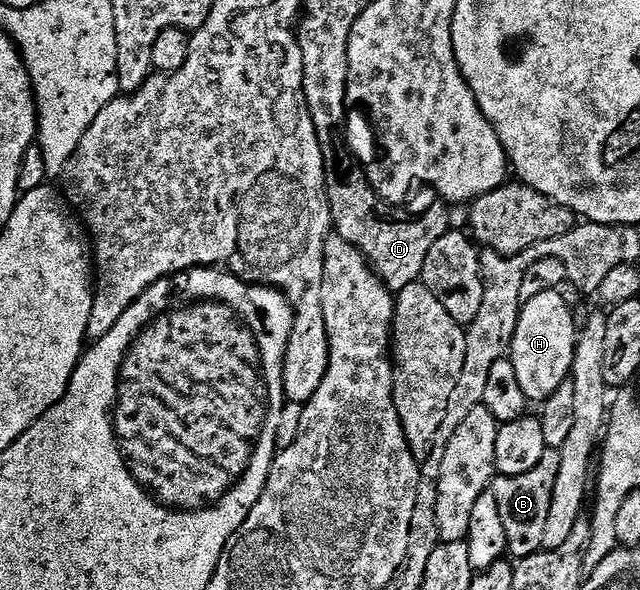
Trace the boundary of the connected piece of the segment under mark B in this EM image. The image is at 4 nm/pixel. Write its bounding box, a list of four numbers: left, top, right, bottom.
[495,456,558,558]

